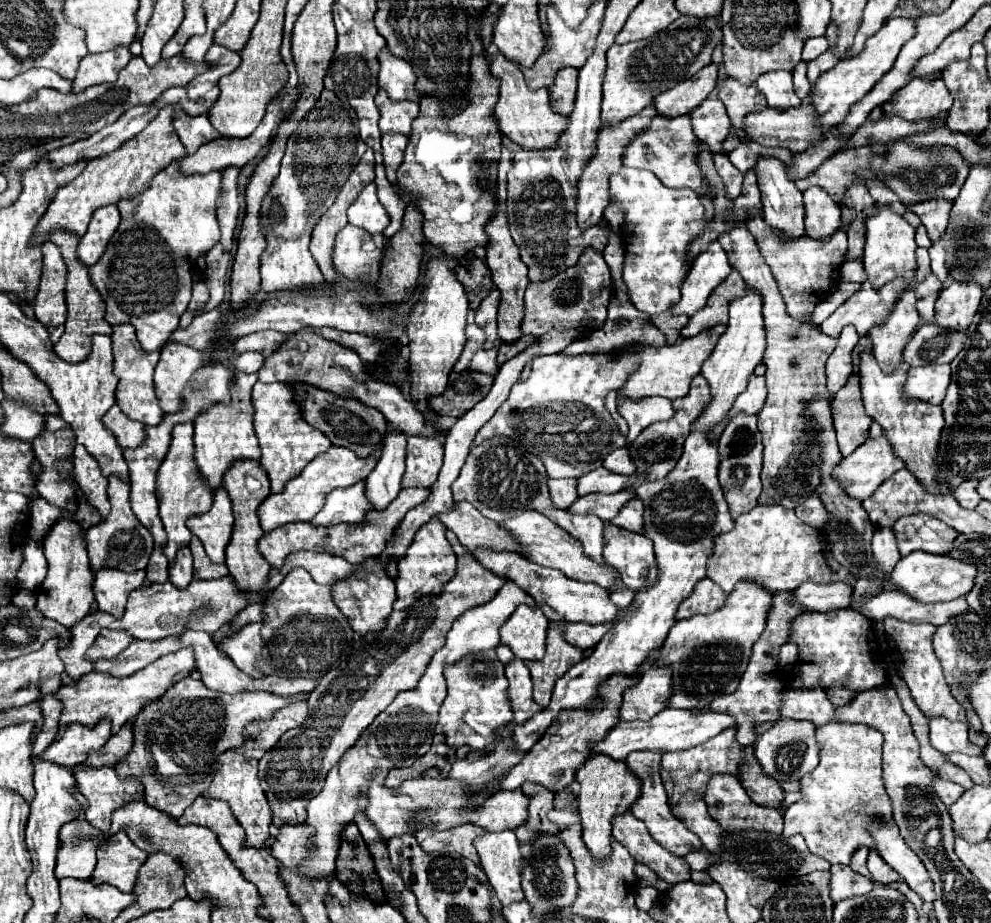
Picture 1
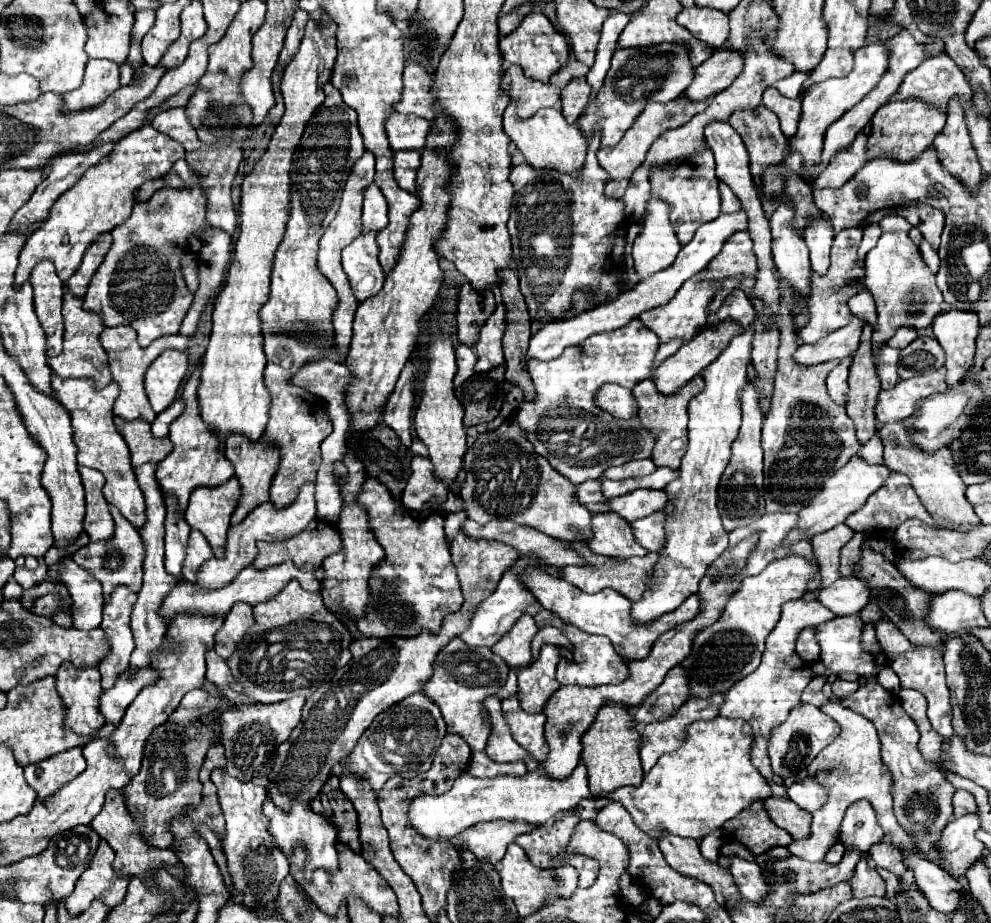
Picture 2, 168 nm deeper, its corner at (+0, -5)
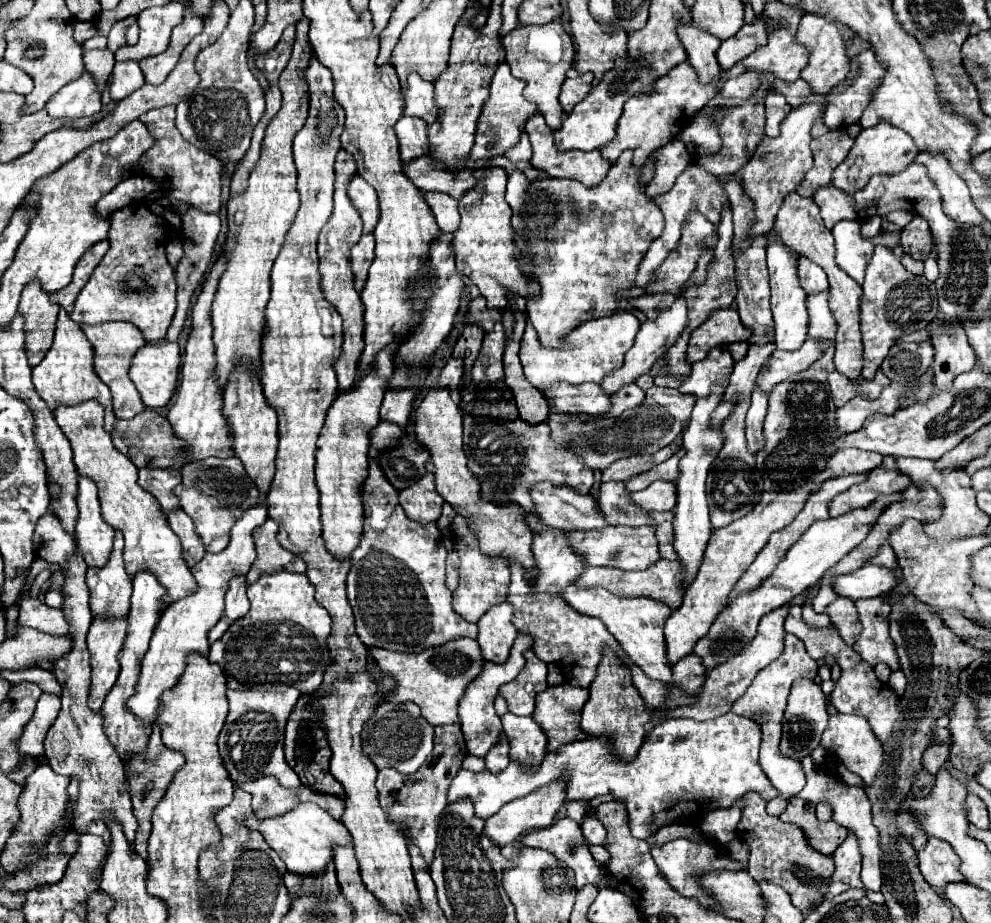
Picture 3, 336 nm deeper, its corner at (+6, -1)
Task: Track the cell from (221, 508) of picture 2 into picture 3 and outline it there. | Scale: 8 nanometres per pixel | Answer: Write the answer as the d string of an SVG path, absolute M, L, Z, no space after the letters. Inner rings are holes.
M236 456L228 458L206 458L196 460L192 464L184 464L180 470L182 482L176 488L176 496L180 500L180 508L194 520L196 534L200 536L206 552L222 552L228 546L232 524L256 504L264 504L258 500L260 490L252 484L250 476L244 472L244 466Z

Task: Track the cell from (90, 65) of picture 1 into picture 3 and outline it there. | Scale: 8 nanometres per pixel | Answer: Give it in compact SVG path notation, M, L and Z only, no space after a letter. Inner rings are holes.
M84 72L78 80L66 84L46 104L46 112L52 118L70 118L70 120L94 116L96 112L100 112L100 108L102 108L100 94L96 92L94 80L88 72Z

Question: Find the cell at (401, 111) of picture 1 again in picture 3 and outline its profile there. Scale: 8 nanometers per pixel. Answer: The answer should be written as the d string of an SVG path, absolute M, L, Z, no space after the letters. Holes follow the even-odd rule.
M402 116L396 122L396 136L400 142L402 160L416 160L416 156L428 156L428 124L424 120Z

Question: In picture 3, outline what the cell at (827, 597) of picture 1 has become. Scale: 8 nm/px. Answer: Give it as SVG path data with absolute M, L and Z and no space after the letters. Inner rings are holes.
M866 564L864 568L838 576L834 590L838 596L850 598L850 600L862 600L862 598L874 598L874 596L888 596L892 588L898 584L900 572L890 570L886 566Z

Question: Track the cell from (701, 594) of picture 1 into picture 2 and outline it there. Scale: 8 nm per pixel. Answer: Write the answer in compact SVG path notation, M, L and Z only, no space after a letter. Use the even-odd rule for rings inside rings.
M532 566L532 568L524 568L518 574L518 580L532 592L532 596L536 596L536 600L550 610L552 614L556 614L564 624L572 624L576 628L580 628L586 634L598 634L598 636L608 636L612 646L616 648L618 654L626 656L626 660L640 660L642 656L646 656L652 648L652 644L656 642L656 638L664 632L668 632L670 628L692 620L694 616L698 616L698 610L702 610L702 598L698 594L692 594L690 598L686 598L682 602L680 608L676 608L670 614L660 616L658 620L654 620L652 624L646 626L634 626L630 620L630 600L624 596L618 596L618 592L612 592L610 588L600 590L596 594L586 594L580 588L564 582L558 576L548 574L544 568L540 566Z

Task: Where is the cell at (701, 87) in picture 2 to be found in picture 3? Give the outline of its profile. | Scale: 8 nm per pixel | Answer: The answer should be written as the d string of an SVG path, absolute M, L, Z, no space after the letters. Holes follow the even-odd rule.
M758 18L756 24L744 24L736 32L736 36L724 40L718 50L718 62L722 70L730 70L734 64L752 54L760 44L766 44L766 40L768 40L768 28L764 28L762 18Z

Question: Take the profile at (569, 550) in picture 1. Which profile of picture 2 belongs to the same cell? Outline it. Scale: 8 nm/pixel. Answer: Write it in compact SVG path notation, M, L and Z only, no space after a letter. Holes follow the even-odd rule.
M574 542L572 544L572 550L576 550L580 556L584 556L586 564L584 566L564 566L560 576L562 580L574 584L576 588L588 592L588 594L594 594L598 590L604 590L604 588L612 588L616 592L620 592L622 596L626 596L628 600L638 600L642 596L642 592L648 588L650 584L650 572L654 568L654 564L658 562L658 554L648 554L644 558L608 558L608 556L596 556L594 552L590 552L588 544L584 542Z

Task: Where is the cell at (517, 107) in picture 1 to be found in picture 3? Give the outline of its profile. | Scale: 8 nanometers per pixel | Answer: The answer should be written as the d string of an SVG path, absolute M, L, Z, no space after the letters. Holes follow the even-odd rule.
M540 114L536 116L530 116L526 120L526 132L528 132L528 138L532 142L532 148L534 148L534 156L532 156L532 166L538 168L538 170L544 170L548 172L550 176L554 178L568 178L568 180L578 180L580 184L584 184L586 188L592 188L596 184L600 184L610 166L608 160L604 160L604 156L600 156L600 150L590 150L590 152L580 152L580 150L572 150L572 152L558 152L556 144L554 144L554 130L550 130L544 122L544 118Z

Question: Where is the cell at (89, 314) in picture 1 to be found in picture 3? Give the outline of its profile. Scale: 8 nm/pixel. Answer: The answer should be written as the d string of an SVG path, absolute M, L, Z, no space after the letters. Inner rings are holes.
M60 310L54 344L52 344L50 352L46 354L46 358L32 370L32 380L34 380L34 386L40 392L42 400L48 402L48 406L52 410L56 410L58 406L76 406L76 404L82 404L86 400L98 400L104 406L104 428L106 428L106 432L112 434L112 428L116 424L116 416L112 412L110 390L96 376L92 360L94 360L94 352L92 352L88 338L80 330L80 326L76 322L72 322L64 310Z

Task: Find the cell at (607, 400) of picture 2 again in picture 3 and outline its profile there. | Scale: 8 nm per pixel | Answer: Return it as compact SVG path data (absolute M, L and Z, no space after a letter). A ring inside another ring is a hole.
M552 384L548 392L542 392L550 406L554 406L556 414L572 414L572 412L586 412L586 414L602 414L610 408L610 398L602 392L598 384Z

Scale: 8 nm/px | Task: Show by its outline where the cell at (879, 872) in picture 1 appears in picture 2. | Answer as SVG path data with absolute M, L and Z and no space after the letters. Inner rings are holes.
M884 838L878 844L874 844L874 848L870 848L868 854L876 862L878 868L884 868L884 870L892 872L898 878L906 872L904 864L902 864L902 850L896 848L896 846L892 846L888 838Z

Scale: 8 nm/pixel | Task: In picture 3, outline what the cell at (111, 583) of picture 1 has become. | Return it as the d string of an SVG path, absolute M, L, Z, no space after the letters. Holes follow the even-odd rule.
M96 618L88 632L88 650L90 650L90 668L92 668L92 688L88 706L92 712L98 712L106 694L116 684L120 662L118 652L126 638L126 620Z

